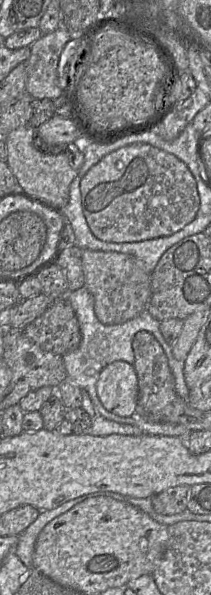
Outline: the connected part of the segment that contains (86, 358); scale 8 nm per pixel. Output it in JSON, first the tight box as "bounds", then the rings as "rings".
{"bounds":[63,286,189,423],"rings":[[[85,286],[73,292],[69,292],[67,298],[69,299],[78,320],[82,340],[77,350],[63,355],[64,366],[68,380],[77,385],[81,390],[88,392],[97,414],[100,414],[106,419],[121,423],[121,416],[108,411],[101,403],[97,394],[97,382],[102,369],[114,361],[123,360],[134,365],[135,356],[132,343],[135,334],[139,331],[148,331],[161,344],[168,357],[169,366],[174,376],[175,389],[180,397],[185,400],[188,399],[189,388],[184,378],[184,361],[179,361],[174,358],[172,345],[164,339],[160,331],[161,321],[155,319],[145,309],[138,316],[125,323],[106,325],[100,322],[97,318],[94,310],[94,297]]]}

